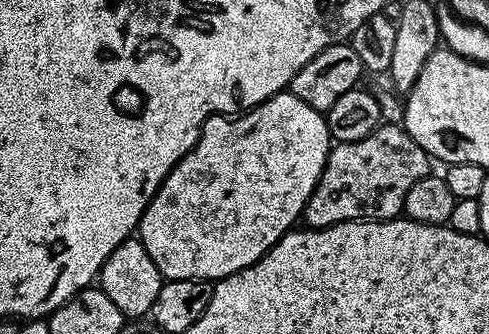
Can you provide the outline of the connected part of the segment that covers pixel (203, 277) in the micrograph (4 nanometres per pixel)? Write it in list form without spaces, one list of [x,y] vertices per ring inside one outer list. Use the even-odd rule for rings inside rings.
[[[288,91],[277,93],[273,97],[267,98],[262,105],[256,105],[255,108],[242,112],[240,115],[214,115],[207,118],[203,123],[195,147],[165,176],[163,183],[157,188],[151,203],[141,216],[139,239],[143,243],[143,247],[147,247],[147,255],[151,255],[151,259],[155,259],[155,267],[159,267],[162,278],[171,281],[195,279],[196,281],[216,283],[222,277],[255,264],[263,254],[269,252],[275,242],[280,241],[302,220],[305,205],[311,199],[311,195],[319,183],[319,175],[323,171],[330,148],[329,128],[322,113],[307,107],[307,103],[303,103],[303,99],[295,99],[295,95]]]

